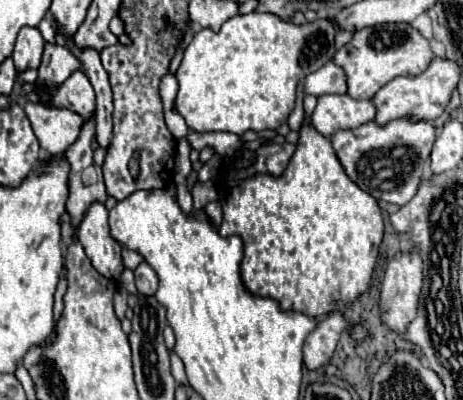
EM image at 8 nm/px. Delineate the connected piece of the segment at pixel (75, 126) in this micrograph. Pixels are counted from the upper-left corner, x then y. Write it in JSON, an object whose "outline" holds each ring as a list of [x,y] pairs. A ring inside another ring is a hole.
{"outline":[[[27,102],[23,110],[31,120],[41,148],[51,156],[63,156],[63,152],[75,142],[83,126],[81,116],[65,108],[45,108],[41,104]]]}

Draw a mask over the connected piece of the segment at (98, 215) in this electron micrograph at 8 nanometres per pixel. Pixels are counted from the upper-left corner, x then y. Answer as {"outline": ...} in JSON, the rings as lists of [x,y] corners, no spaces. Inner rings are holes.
{"outline":[[[101,202],[91,204],[79,226],[77,236],[93,268],[107,278],[119,278],[119,274],[123,272],[121,246],[109,236],[107,208]]]}

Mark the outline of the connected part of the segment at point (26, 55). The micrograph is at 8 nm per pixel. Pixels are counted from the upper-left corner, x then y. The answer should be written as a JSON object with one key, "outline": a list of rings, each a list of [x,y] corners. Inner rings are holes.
{"outline":[[[21,28],[17,42],[15,42],[15,50],[13,50],[13,62],[17,72],[25,72],[29,68],[39,68],[41,64],[41,56],[43,56],[43,38],[39,34],[37,28]]]}

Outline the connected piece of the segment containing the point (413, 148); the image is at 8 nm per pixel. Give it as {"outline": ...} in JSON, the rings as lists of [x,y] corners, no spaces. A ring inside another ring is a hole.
{"outline":[[[399,118],[385,126],[367,122],[353,130],[339,130],[335,132],[335,136],[331,136],[331,144],[345,174],[361,190],[365,190],[377,200],[387,200],[391,204],[403,206],[417,192],[423,174],[423,164],[431,154],[435,134],[437,130],[431,122],[409,122],[407,118]]]}

